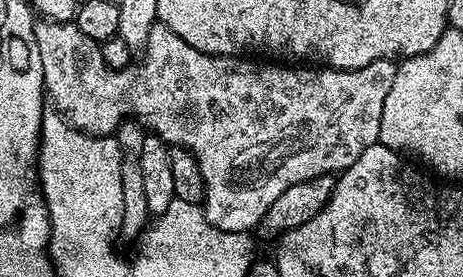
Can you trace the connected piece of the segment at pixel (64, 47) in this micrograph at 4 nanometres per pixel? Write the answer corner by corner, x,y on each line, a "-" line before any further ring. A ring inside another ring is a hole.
37,21
34,26
34,39
38,41
38,49
40,50
40,62
42,63
42,69
44,70
44,82
46,83
45,95
52,103
53,111
59,112
63,118
65,118
73,128
79,128
81,132
89,132
91,136
108,136
117,131
117,128
126,119
137,119
141,121
143,125
153,135
158,136
167,146
173,146
176,148
187,148
192,155
196,158
196,162
200,166
200,174
202,175
202,186
204,189
204,211
206,214
206,221
212,226
216,226
220,230
225,232
245,232
249,233
250,228
257,229
262,223
264,214
268,214
268,206
272,206
272,202
276,202
276,198
280,198
280,194
284,194
284,190
288,190
288,186
296,186
296,182
308,182
308,178
320,178
321,176
329,176
331,174
341,174
348,166
352,166
352,162
356,162
356,158
360,158
360,154
364,150
368,150
372,145
378,143
378,135
380,134
380,114
384,114
384,97
388,95
388,90
392,86
392,81
396,79
396,70
398,64
392,60
377,60
372,62
368,66
363,68
327,68
325,66
298,66
298,69
294,68
281,68
278,64
261,64
258,60
250,60
254,58
247,58
245,55
239,54
236,56
209,56
204,54
200,50
196,50
192,46
188,46
188,42
184,42
184,38
180,38
176,34
172,34
172,30
168,30
163,26
161,22
155,24
154,29
148,34
148,42
144,49
144,55
146,57
142,60
142,65
137,67
131,66
128,68
121,68
120,70
112,70
104,62
101,45
94,39
88,38
86,34
81,33
77,23
71,22
69,24
56,23
54,21

